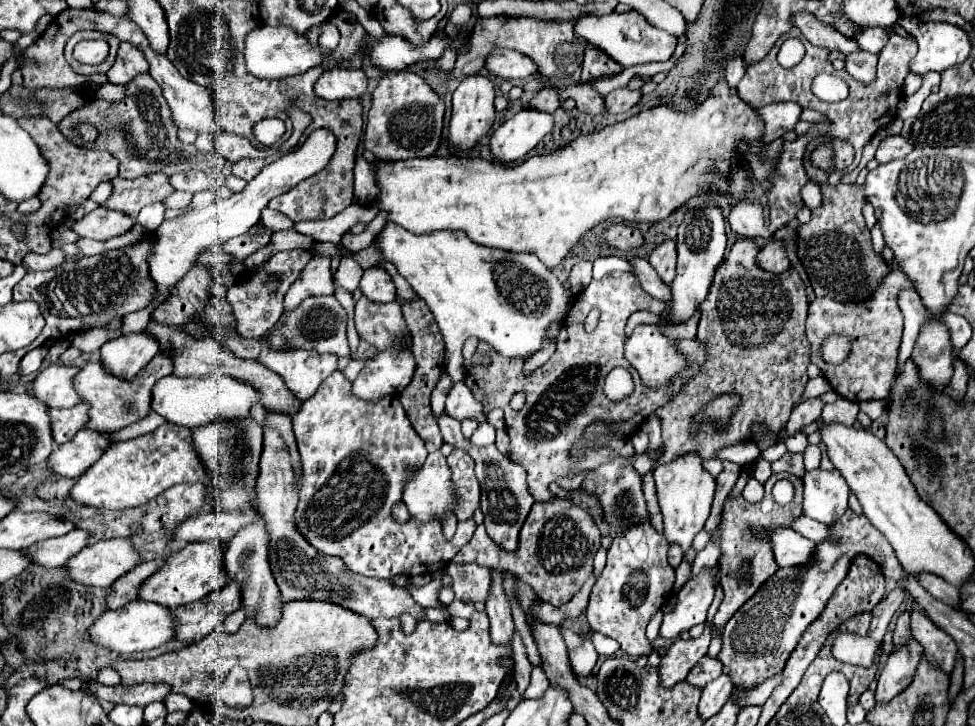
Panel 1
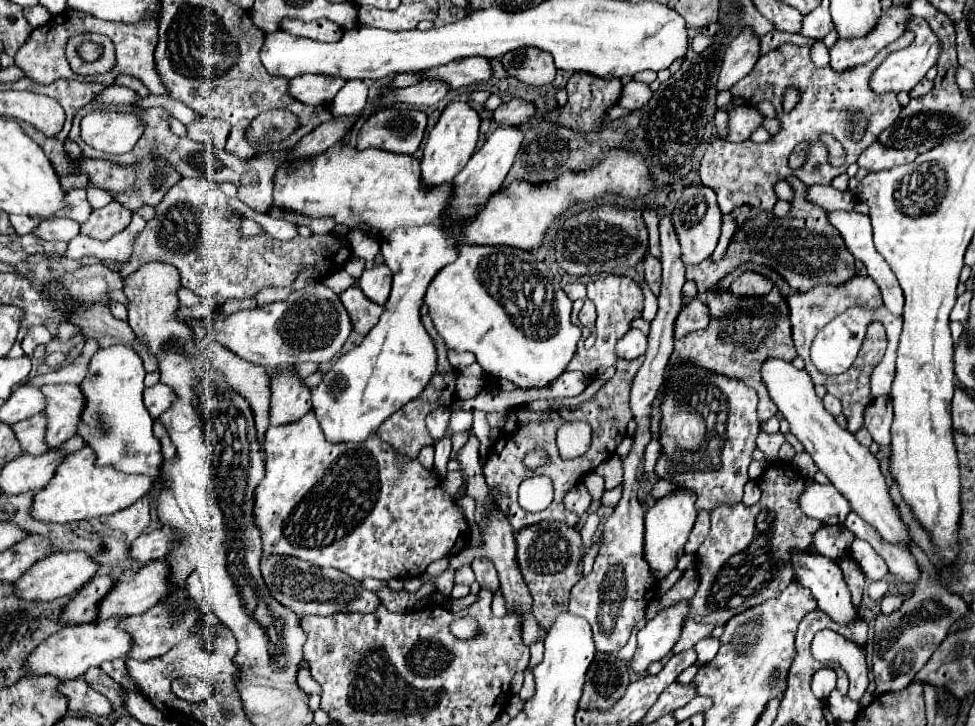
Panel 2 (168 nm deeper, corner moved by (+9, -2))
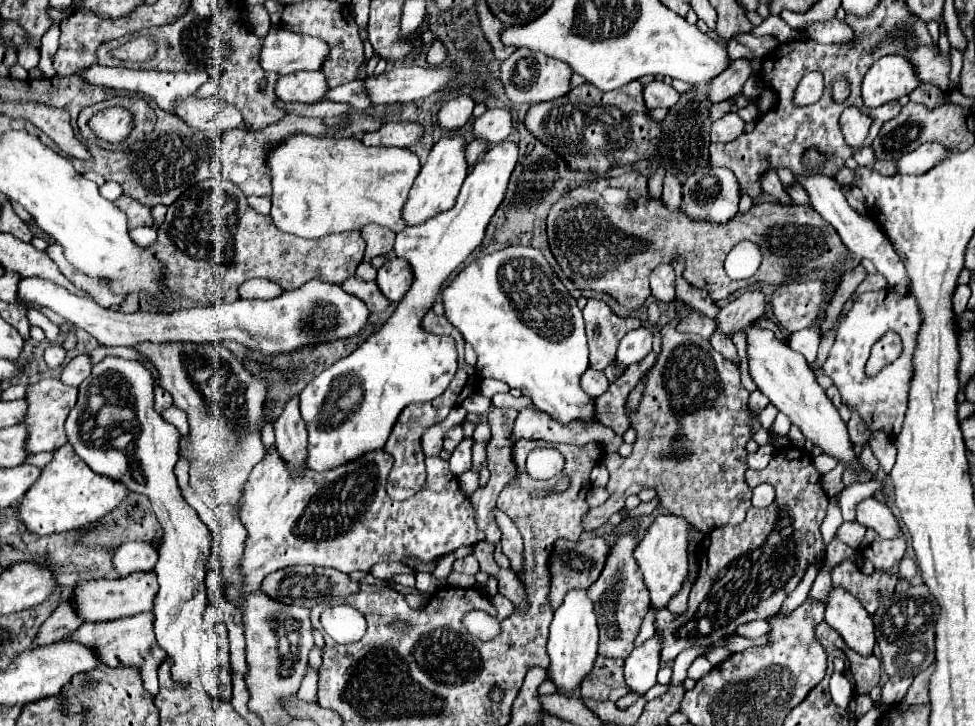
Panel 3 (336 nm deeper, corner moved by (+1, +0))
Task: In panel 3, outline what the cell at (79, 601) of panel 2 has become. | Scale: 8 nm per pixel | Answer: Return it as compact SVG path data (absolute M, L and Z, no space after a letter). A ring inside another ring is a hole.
M62 602L48 616L48 620L40 626L40 632L34 638L34 646L46 646L46 644L60 642L62 638L72 634L80 624L82 624L82 620L78 618L74 606L70 602Z

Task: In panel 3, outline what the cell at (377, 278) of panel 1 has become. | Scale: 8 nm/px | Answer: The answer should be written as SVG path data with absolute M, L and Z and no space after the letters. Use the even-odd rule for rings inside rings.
M394 258L384 262L384 266L378 268L378 286L382 290L382 294L390 300L390 302L398 302L400 298L404 298L406 290L410 290L414 280L414 274L410 270L410 264L404 262L402 258Z

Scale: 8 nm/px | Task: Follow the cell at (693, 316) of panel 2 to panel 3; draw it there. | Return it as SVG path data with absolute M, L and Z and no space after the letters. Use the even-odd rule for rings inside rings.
M716 330L710 338L712 347L722 354L722 356L740 367L740 359L737 349L730 338Z

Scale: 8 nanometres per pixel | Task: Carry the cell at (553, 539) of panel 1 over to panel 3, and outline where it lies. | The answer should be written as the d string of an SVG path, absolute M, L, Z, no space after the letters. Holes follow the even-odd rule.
M594 536L594 538L584 538L580 542L570 542L570 540L558 540L554 546L554 552L550 556L550 572L552 572L552 590L550 590L550 604L556 610L566 592L572 588L588 588L590 584L594 584L598 580L598 576L602 574L602 566L606 564L610 546L606 544L604 538Z

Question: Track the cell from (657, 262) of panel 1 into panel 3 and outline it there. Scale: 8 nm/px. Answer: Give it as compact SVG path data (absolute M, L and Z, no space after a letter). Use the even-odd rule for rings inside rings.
M660 264L650 274L652 296L660 302L674 302L676 298L676 274L670 264Z

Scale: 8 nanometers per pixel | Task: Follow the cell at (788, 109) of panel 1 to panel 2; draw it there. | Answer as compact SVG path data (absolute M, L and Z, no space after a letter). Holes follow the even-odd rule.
M734 106L730 108L730 142L744 142L752 136L756 128L760 128L764 122L764 114L760 114L754 106Z

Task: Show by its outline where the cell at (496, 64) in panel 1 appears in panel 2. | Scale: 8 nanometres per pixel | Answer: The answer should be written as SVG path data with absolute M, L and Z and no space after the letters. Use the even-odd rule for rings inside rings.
M468 56L462 60L452 60L450 64L430 68L424 72L424 76L430 80L450 82L452 90L462 88L462 86L470 86L474 82L484 82L492 74L494 74L492 62L490 62L490 58L484 58L484 56Z

